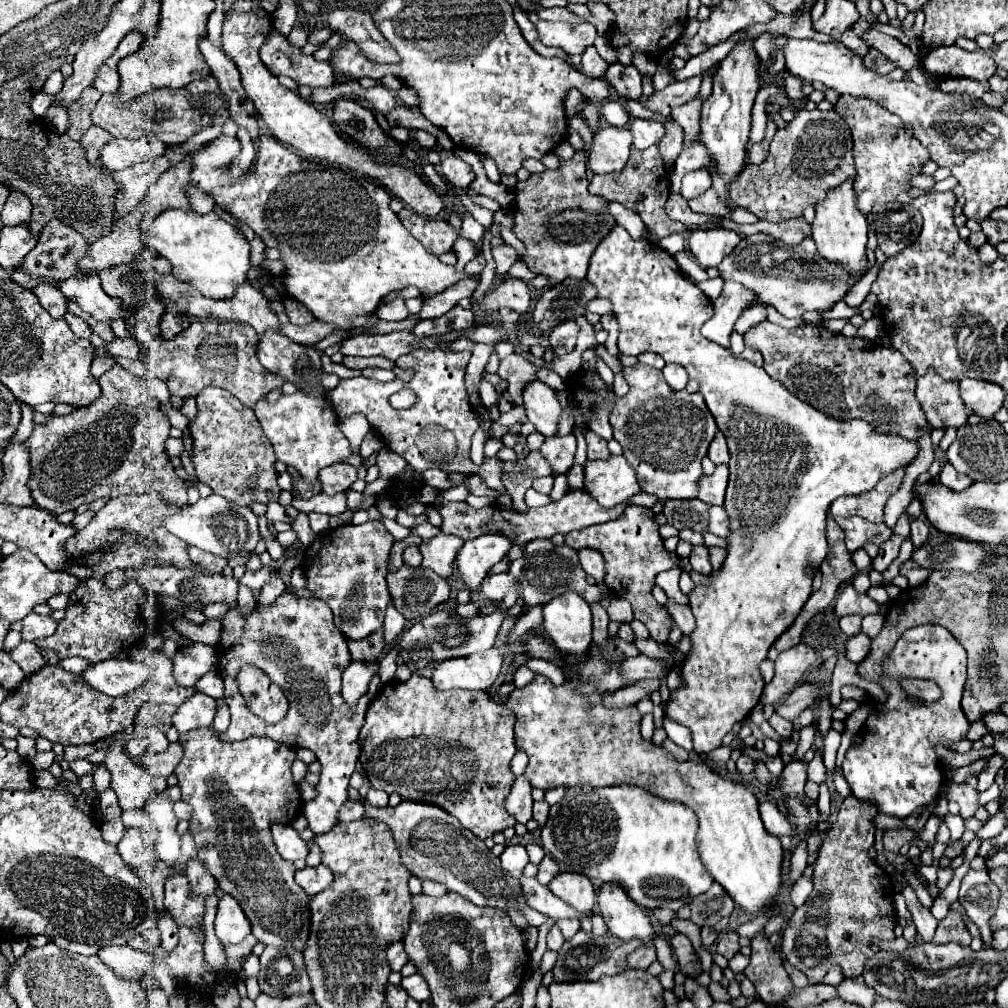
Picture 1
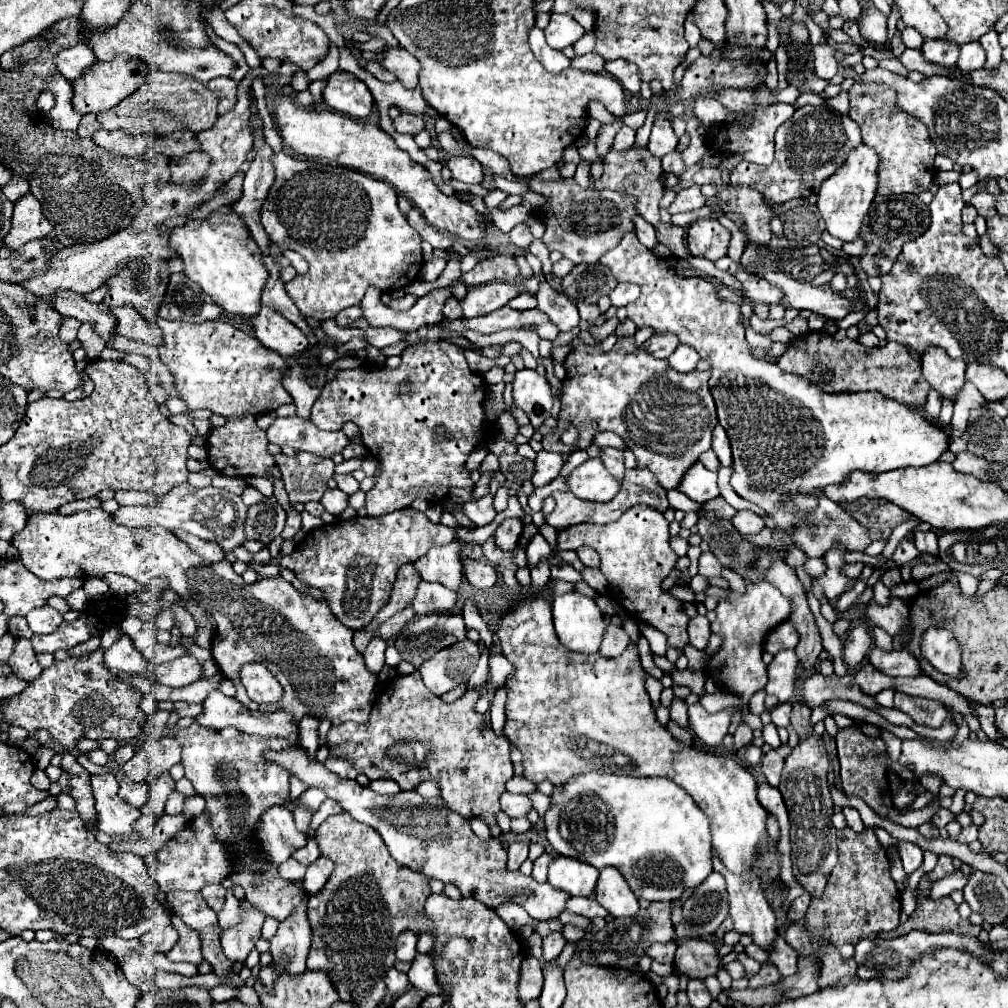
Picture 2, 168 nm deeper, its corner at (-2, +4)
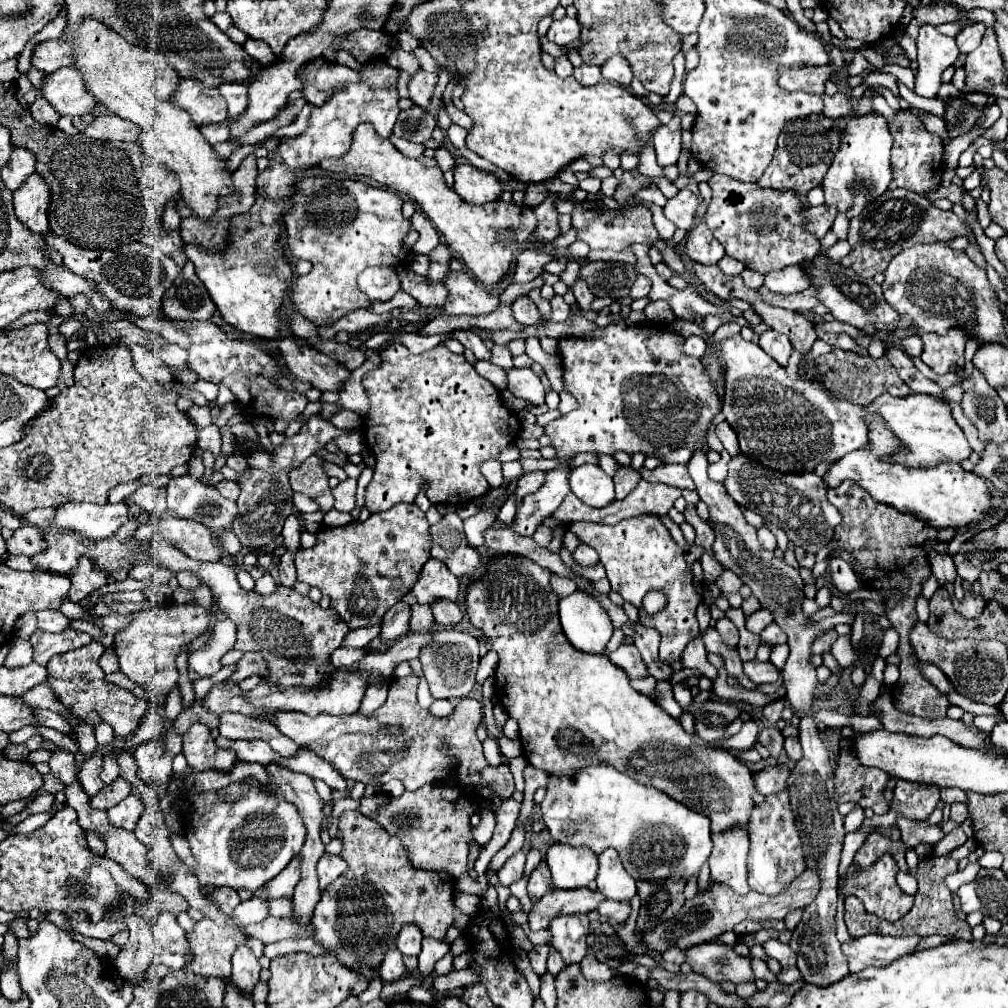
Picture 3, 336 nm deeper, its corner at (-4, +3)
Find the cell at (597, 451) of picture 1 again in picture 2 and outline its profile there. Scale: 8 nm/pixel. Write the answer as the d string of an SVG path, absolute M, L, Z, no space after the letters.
M600 448L600 460L604 462L606 470L610 474L614 474L616 478L622 478L624 476L624 462L622 462L622 452L618 448Z

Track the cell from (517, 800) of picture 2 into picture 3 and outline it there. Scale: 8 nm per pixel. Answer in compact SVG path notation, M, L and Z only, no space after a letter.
M504 799L500 809L496 811L496 829L494 829L494 835L490 839L490 843L480 851L480 857L476 861L476 873L478 873L478 881L474 882L474 894L480 895L482 891L487 890L488 880L486 878L486 869L488 869L488 863L492 859L494 853L498 853L506 841L510 839L510 833L514 829L514 823L518 819L518 811L520 811L520 803L514 801L514 799Z

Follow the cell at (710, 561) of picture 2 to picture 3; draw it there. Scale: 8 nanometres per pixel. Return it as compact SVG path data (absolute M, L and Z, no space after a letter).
M724 571L718 579L716 579L716 585L722 593L738 593L742 589L742 581L738 579L738 575L734 575L732 571Z

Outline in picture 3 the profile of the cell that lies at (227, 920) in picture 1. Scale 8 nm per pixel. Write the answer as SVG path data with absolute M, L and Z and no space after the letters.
M242 943L232 955L232 985L238 989L240 995L252 995L256 983L260 981L260 963L258 959L250 953L246 943Z

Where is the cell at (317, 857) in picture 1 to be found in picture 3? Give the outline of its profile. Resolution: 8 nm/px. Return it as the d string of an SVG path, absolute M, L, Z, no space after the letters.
M292 859L292 863L288 863L288 867L280 875L276 875L276 879L264 885L266 899L272 901L280 897L292 897L298 881L300 881L300 861Z

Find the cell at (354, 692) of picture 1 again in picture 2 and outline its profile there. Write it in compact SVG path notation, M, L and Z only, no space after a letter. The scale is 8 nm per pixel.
M372 638L364 656L364 664L368 668L368 672L372 674L380 674L380 670L384 668L384 650L386 650L386 642L382 638Z

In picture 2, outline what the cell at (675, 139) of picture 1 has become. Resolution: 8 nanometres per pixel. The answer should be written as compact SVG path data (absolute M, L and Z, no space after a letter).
M674 150L670 154L666 154L662 158L662 166L664 166L664 172L666 174L680 174L684 170L684 160L682 160L682 152L680 150Z

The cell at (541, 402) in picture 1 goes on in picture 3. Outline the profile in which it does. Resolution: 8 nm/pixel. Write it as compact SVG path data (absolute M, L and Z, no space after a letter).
M506 369L506 387L512 395L528 399L534 405L544 403L544 387L532 369Z

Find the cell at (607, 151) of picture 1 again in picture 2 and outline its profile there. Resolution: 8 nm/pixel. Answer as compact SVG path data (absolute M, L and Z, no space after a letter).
M622 126L614 138L614 144L612 144L612 150L618 150L618 152L626 152L628 148L634 146L634 138L636 138L636 130L628 128L628 126Z

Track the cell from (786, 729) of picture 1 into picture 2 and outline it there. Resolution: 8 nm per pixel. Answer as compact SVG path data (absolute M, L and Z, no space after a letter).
M782 702L778 704L770 714L772 714L772 724L776 728L786 728L790 724L790 710L792 710L792 704L790 702Z

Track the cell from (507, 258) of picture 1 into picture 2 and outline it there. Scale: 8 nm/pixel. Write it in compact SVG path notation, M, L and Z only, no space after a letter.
M518 224L516 228L512 228L512 232L508 236L510 236L512 244L518 246L518 248L522 248L522 250L526 250L530 246L530 242L534 240L532 234L530 234L530 230L526 226L522 226L522 224Z

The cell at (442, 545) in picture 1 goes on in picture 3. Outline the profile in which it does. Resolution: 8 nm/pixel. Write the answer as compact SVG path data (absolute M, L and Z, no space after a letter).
M428 559L412 593L420 605L432 605L440 599L456 601L458 587L460 587L458 577L452 575L444 563Z

